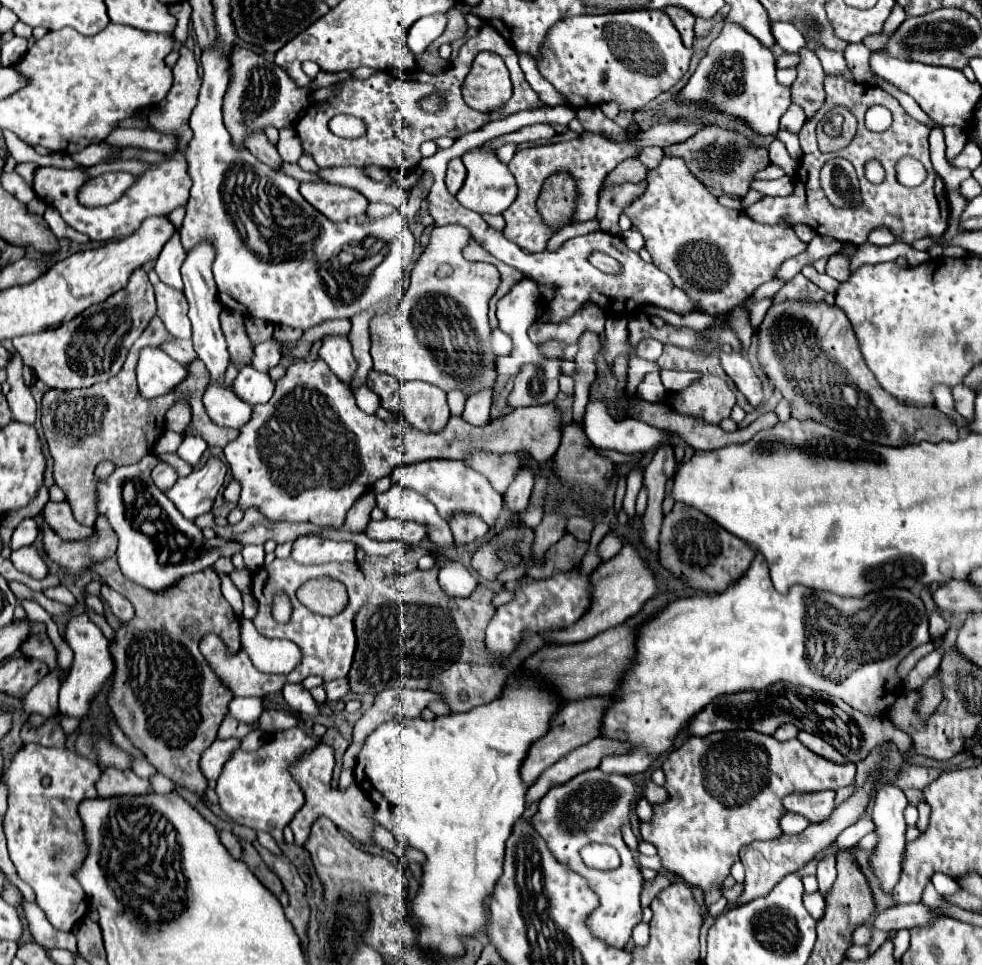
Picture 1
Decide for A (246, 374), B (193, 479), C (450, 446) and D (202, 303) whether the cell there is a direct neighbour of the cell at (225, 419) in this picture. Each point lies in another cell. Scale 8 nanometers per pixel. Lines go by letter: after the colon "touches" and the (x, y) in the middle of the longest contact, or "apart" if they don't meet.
A: touches (241, 398)
B: apart
C: touches (249, 419)
D: touches (215, 383)

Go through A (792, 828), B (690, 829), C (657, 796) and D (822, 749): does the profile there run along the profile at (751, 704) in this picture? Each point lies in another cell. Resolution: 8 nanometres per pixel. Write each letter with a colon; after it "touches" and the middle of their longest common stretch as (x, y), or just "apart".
A: apart
B: touches (733, 729)
C: apart
D: touches (825, 742)

